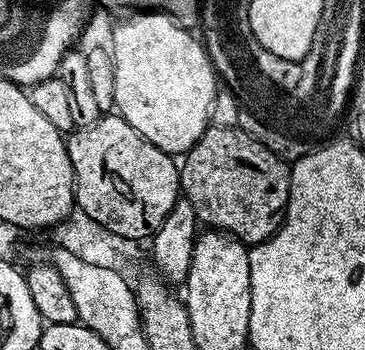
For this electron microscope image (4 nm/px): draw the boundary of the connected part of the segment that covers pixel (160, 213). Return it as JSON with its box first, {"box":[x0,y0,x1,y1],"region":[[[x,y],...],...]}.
{"box":[67,113,182,241],"region":[[[116,113],[105,114],[94,125],[77,130],[71,138],[67,140],[67,145],[70,165],[76,178],[75,206],[98,227],[104,228],[110,234],[129,241],[151,240],[162,221],[166,221],[170,209],[174,209],[176,200],[182,195],[177,160],[158,149],[158,145],[146,141],[146,137],[138,133],[138,129],[134,129]]]}

